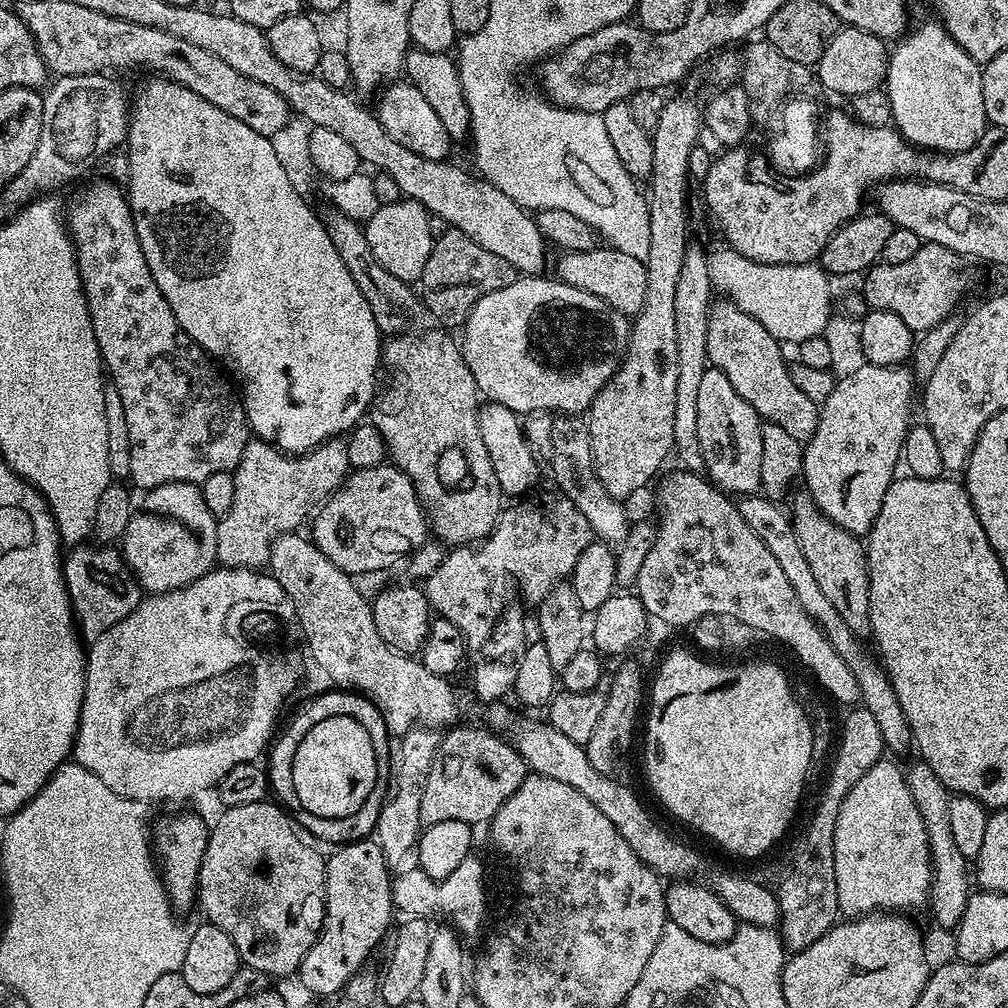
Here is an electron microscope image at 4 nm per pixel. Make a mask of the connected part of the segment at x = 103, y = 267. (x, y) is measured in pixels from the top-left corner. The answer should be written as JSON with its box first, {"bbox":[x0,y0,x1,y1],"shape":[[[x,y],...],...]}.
{"bbox":[66,181,250,490],"shape":[[[94,181],[81,194],[80,201],[69,212],[67,209],[66,227],[76,246],[76,268],[80,272],[100,357],[126,412],[131,482],[141,490],[166,486],[170,482],[201,485],[210,474],[235,470],[250,439],[248,413],[241,397],[234,388],[232,393],[231,386],[220,377],[221,369],[212,357],[178,326],[170,302],[166,302],[162,290],[158,290],[158,282],[154,282],[150,266],[146,266],[146,254],[142,254],[125,189],[121,185],[119,188],[116,184]]]}

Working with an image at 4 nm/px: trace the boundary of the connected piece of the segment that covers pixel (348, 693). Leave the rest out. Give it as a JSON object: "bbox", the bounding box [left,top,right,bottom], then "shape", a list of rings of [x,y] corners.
{"bbox":[266,690,390,813],"shape":[[[351,690],[332,691],[336,692],[324,692],[321,696],[314,697],[309,704],[302,705],[297,710],[296,717],[285,726],[284,733],[282,733],[282,728],[271,745],[272,761],[267,761],[266,764],[270,777],[270,788],[275,799],[289,813],[296,809],[296,792],[292,792],[292,752],[296,752],[296,744],[301,744],[304,740],[304,732],[308,732],[308,728],[312,728],[312,724],[316,724],[316,720],[324,720],[324,716],[332,716],[332,712],[352,712],[352,716],[360,716],[360,720],[364,720],[364,728],[368,728],[368,732],[372,732],[372,740],[376,740],[376,748],[380,748],[380,760],[387,761],[389,759],[390,733],[388,727],[384,725],[384,720],[380,717],[380,712],[372,705],[371,700]]]}

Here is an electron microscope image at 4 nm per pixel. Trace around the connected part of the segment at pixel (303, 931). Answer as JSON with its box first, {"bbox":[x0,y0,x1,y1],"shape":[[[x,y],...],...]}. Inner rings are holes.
{"bbox":[198,802,325,978],"shape":[[[265,802],[263,804],[255,804],[254,806],[234,806],[233,808],[224,808],[221,813],[221,816],[216,820],[216,824],[214,820],[214,823],[211,825],[208,841],[206,842],[206,854],[202,858],[202,866],[200,867],[198,908],[204,911],[203,919],[209,924],[218,926],[218,930],[222,930],[222,934],[230,934],[230,942],[234,942],[243,967],[262,970],[262,974],[266,974],[269,978],[288,976],[291,972],[292,975],[299,973],[302,958],[306,958],[310,946],[314,946],[314,942],[320,937],[320,928],[324,924],[325,857],[323,855],[320,857],[307,844],[309,841],[298,831],[293,817],[279,803]]]}

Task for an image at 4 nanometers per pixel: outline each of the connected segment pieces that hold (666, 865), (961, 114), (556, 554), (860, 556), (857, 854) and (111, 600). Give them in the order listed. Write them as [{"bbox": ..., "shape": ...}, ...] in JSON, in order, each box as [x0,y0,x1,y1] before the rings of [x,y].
[{"bbox":[486,702,700,878],"shape":[[[492,702],[487,705],[488,708],[488,721],[486,721],[487,727],[491,729],[491,731],[497,734],[503,734],[505,737],[507,737],[512,747],[518,750],[518,754],[524,759],[525,764],[528,765],[529,769],[531,769],[531,771],[535,773],[535,775],[545,776],[546,778],[558,778],[558,782],[566,782],[566,786],[574,786],[574,790],[578,790],[578,794],[582,794],[582,798],[590,798],[590,802],[594,802],[594,806],[598,806],[598,810],[602,810],[602,814],[606,814],[606,818],[610,818],[610,822],[614,822],[614,826],[622,834],[622,838],[626,838],[626,842],[630,842],[630,848],[634,850],[634,852],[638,854],[638,856],[642,858],[642,860],[646,862],[648,866],[650,866],[653,870],[655,870],[657,876],[661,878],[688,878],[691,877],[693,874],[696,874],[692,872],[696,872],[700,868],[699,854],[696,853],[694,849],[687,848],[687,846],[684,845],[682,841],[675,840],[675,838],[672,837],[671,834],[668,833],[667,830],[664,829],[663,826],[660,825],[659,822],[656,821],[655,818],[652,817],[651,814],[648,813],[646,809],[644,809],[644,804],[642,801],[639,800],[638,797],[636,797],[636,792],[634,789],[627,788],[626,785],[619,784],[618,781],[612,780],[616,778],[613,778],[607,772],[599,772],[598,770],[594,770],[594,766],[590,766],[590,758],[586,758],[586,750],[584,749],[584,745],[579,744],[578,742],[570,742],[570,738],[566,738],[566,734],[562,734],[561,732],[559,732],[559,730],[554,730],[554,726],[552,724],[549,724],[547,719],[540,718],[540,720],[531,720],[531,718],[528,716],[515,716],[515,714],[512,713],[511,710],[508,709],[506,705],[507,703],[504,702]]]},{"bbox":[886,24,989,152],"shape":[[[920,24],[911,29],[891,49],[888,58],[886,91],[892,111],[892,124],[897,132],[921,150],[937,152],[965,152],[989,127],[986,106],[982,102],[982,68],[948,33],[943,24]]]},{"bbox":[423,490,594,650],"shape":[[[556,490],[551,491],[528,498],[533,500],[509,503],[501,511],[496,529],[486,540],[479,541],[475,546],[453,547],[445,555],[444,561],[423,581],[424,596],[431,604],[433,613],[454,622],[454,626],[462,630],[469,649],[479,650],[488,641],[492,627],[499,622],[500,615],[513,599],[512,591],[515,588],[533,602],[546,599],[557,584],[571,577],[578,558],[582,558],[582,550],[594,542],[594,533],[590,522],[586,522],[586,514],[574,506],[569,496]]]},{"bbox":[790,494,872,638],"shape":[[[801,494],[790,507],[794,534],[797,535],[807,565],[818,582],[819,589],[838,610],[846,626],[856,637],[864,638],[872,631],[870,626],[870,574],[868,573],[868,554],[866,544],[859,536],[842,530],[830,522],[818,510],[811,496]]]},{"bbox":[834,758,932,918],"shape":[[[882,758],[846,794],[842,802],[842,810],[838,810],[838,826],[834,826],[834,882],[838,890],[838,906],[845,917],[855,918],[867,916],[881,910],[908,910],[904,908],[920,908],[928,904],[928,894],[932,891],[932,859],[930,858],[930,846],[926,838],[926,826],[922,822],[922,814],[918,814],[918,806],[914,806],[914,798],[908,789],[908,783],[904,780],[904,772],[896,764],[891,764],[891,759]]]},{"bbox":[62,542,142,642],"shape":[[[85,542],[75,545],[69,552],[72,553],[69,556],[67,553],[62,560],[64,584],[68,587],[68,597],[79,631],[85,641],[91,642],[106,634],[110,626],[118,626],[126,614],[140,605],[142,589],[119,547]]]}]

